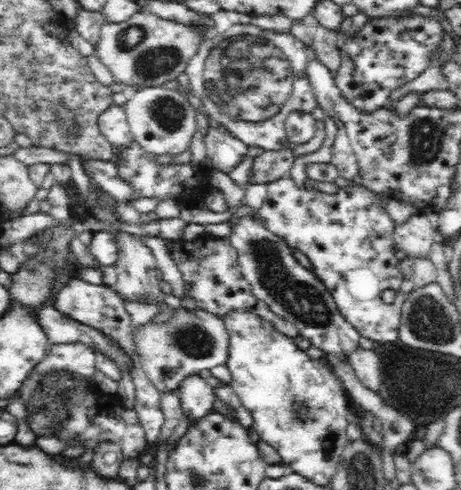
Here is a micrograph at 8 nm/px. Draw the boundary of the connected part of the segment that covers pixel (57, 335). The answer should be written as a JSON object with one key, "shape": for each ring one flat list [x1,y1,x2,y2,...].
{"shape":[[53,303,47,304,46,307,42,308,42,311,43,326,46,326,47,337,50,338,51,343,84,342,91,347,99,346,109,356,112,356,119,365,125,364,128,367,127,360,130,356,121,353,121,351,115,351,113,347,109,349,105,336,99,332,63,315,54,307]]}

